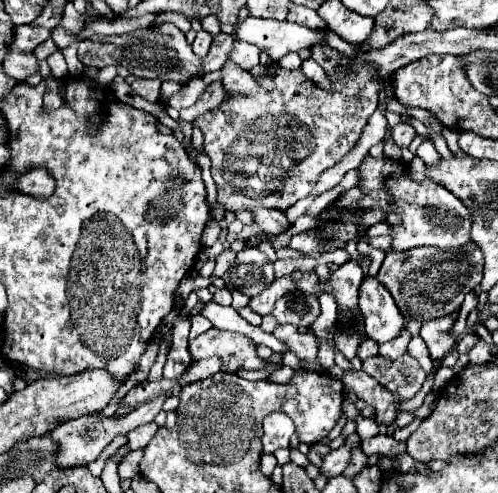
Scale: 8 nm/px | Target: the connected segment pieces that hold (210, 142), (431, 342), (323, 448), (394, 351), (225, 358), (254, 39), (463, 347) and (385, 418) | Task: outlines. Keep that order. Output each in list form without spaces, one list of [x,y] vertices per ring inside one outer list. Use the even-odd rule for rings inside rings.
[[[314,46],[314,48],[312,48],[312,58],[324,68],[326,78],[328,78],[328,82],[330,82],[330,88],[328,88],[328,90],[322,88],[322,86],[318,86],[318,84],[308,82],[308,80],[304,78],[302,70],[284,70],[284,68],[280,68],[280,66],[268,66],[266,74],[258,78],[260,90],[258,90],[256,94],[228,92],[226,100],[224,100],[218,108],[214,108],[208,116],[206,116],[206,114],[198,116],[198,118],[192,122],[192,126],[198,126],[198,128],[202,130],[202,134],[204,134],[204,152],[208,154],[210,164],[212,164],[210,172],[212,172],[214,184],[216,184],[216,188],[218,188],[218,202],[222,202],[226,210],[240,210],[240,208],[254,210],[254,208],[258,208],[258,206],[270,206],[270,208],[288,210],[288,208],[294,206],[298,200],[302,200],[302,198],[306,198],[306,196],[310,194],[310,190],[314,188],[318,176],[320,176],[326,168],[334,166],[336,162],[340,162],[340,160],[344,158],[344,154],[346,154],[346,152],[356,144],[356,140],[360,138],[362,128],[368,124],[370,114],[376,110],[376,106],[378,106],[378,92],[380,92],[380,82],[378,82],[380,76],[378,76],[378,70],[374,70],[374,68],[370,68],[370,66],[358,66],[358,56],[354,58],[354,56],[340,54],[338,50],[334,50],[334,48],[330,48],[330,46]],[[268,184],[272,184],[272,186],[278,190],[278,194],[276,194],[276,190],[270,190]]]
[[[458,314],[446,316],[446,318],[436,318],[434,322],[422,324],[420,336],[426,342],[432,360],[442,358],[444,354],[448,354],[456,346],[458,338],[452,334],[452,326],[454,326],[456,318],[458,318]]]
[[[312,444],[310,452],[308,452],[308,462],[314,464],[314,466],[318,466],[318,462],[322,460],[322,456],[328,454],[328,452],[330,452],[330,446],[326,446],[326,444]]]
[[[402,328],[402,332],[394,340],[380,344],[380,354],[386,356],[386,358],[398,358],[398,356],[402,356],[406,352],[406,346],[408,346],[410,338],[412,338],[412,334],[406,328]]]
[[[210,328],[206,334],[190,340],[188,352],[192,360],[218,356],[222,360],[222,370],[230,374],[236,374],[238,370],[260,370],[266,366],[262,358],[256,358],[256,348],[250,338],[218,328]]]
[[[252,16],[238,20],[234,24],[234,34],[242,42],[258,46],[272,58],[272,62],[278,62],[288,52],[298,52],[312,44],[324,44],[324,30],[304,30],[304,26],[294,26],[286,20],[278,22]]]
[[[468,332],[466,336],[462,336],[462,340],[458,342],[458,352],[460,354],[466,354],[466,352],[470,352],[472,348],[474,348],[474,344],[478,342],[478,334],[474,334],[474,332]]]
[[[364,370],[344,372],[342,384],[346,386],[346,390],[356,392],[368,406],[376,408],[374,420],[378,424],[390,426],[396,420],[400,400],[394,398],[382,384],[378,384],[374,378],[370,378]]]

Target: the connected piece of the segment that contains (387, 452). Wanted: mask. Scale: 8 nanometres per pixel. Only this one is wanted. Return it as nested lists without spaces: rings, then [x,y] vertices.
[[[376,434],[374,438],[362,440],[362,450],[366,450],[368,456],[382,454],[388,458],[396,458],[396,454],[406,450],[406,444],[394,440],[394,436],[390,436],[390,434]]]

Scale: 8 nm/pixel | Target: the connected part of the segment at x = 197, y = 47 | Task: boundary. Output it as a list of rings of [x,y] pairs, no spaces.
[[[200,30],[196,34],[196,40],[192,42],[192,50],[198,58],[204,58],[208,54],[208,48],[210,48],[210,42],[212,42],[212,36],[206,32],[206,30]]]

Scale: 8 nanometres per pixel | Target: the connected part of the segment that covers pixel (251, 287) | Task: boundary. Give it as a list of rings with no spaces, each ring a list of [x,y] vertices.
[[[244,248],[236,254],[234,264],[222,278],[230,290],[244,292],[252,298],[274,282],[274,268],[264,252],[258,248]]]

